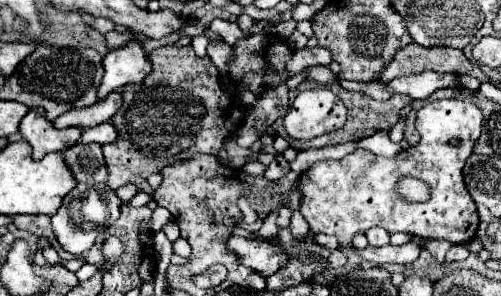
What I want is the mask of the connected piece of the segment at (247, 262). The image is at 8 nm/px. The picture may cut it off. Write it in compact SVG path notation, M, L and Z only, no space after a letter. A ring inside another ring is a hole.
M232 236L227 241L227 246L245 266L258 271L264 277L276 273L286 263L286 257L282 257L282 251L276 245L268 243L266 239Z

